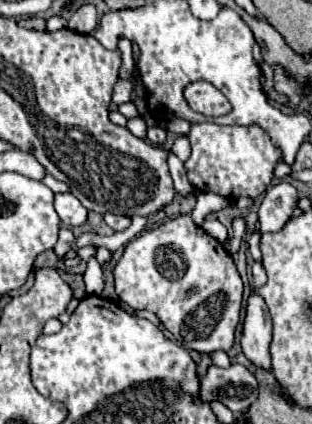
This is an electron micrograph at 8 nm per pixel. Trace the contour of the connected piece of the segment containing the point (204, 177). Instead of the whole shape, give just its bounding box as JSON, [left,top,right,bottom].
[185,121,281,199]

